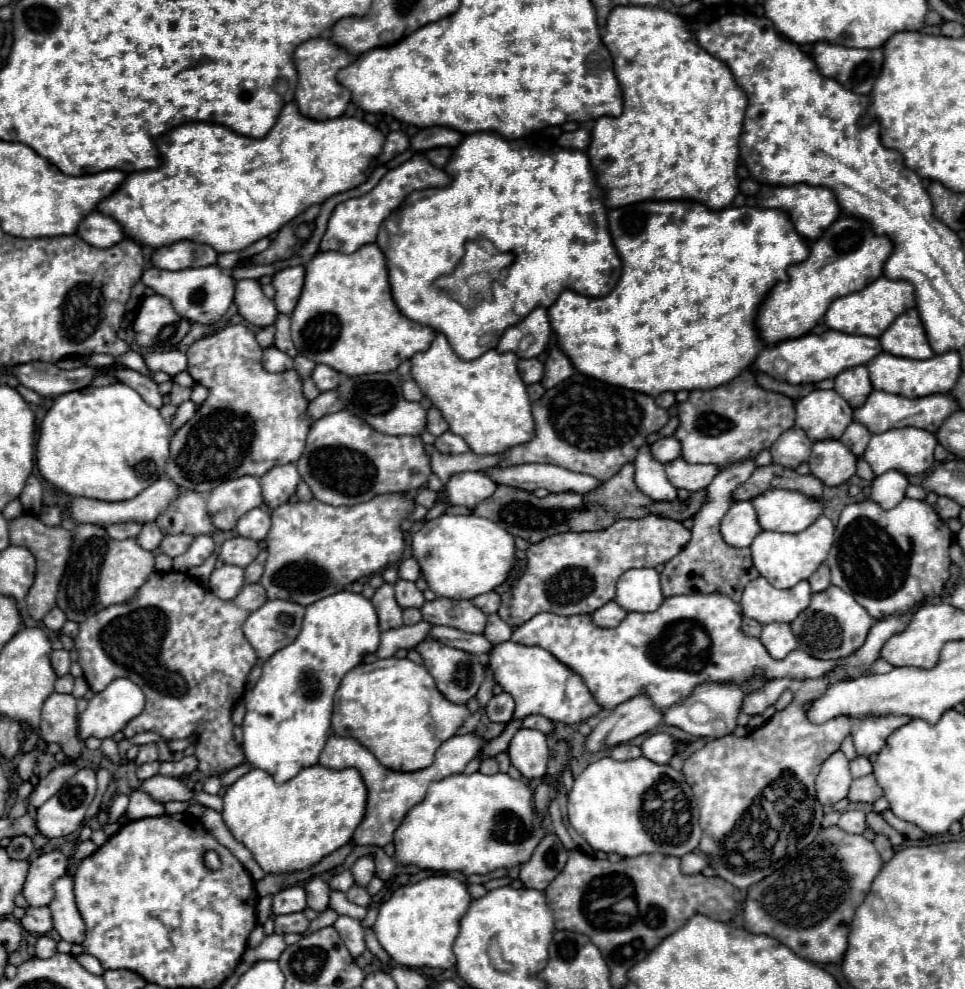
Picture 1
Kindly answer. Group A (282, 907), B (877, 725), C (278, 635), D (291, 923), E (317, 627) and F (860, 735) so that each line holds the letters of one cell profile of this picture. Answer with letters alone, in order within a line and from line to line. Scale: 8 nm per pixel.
A
B F
C
D
E

